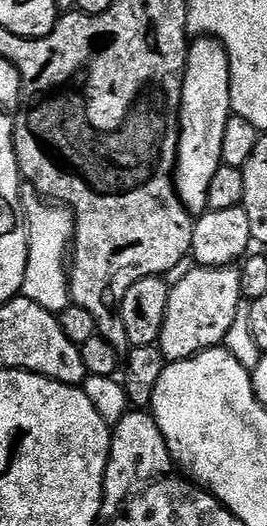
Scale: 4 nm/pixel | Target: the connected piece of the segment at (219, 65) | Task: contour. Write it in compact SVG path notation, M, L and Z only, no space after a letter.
M202 36L189 45L186 73L182 83L182 119L178 130L178 164L174 168L174 187L182 205L191 214L207 211L208 186L222 162L224 126L232 114L230 107L230 63L220 41Z

